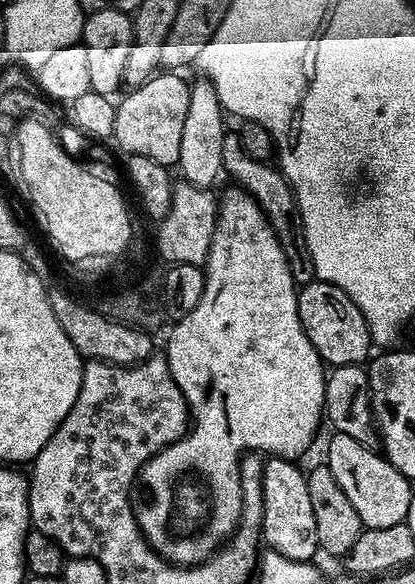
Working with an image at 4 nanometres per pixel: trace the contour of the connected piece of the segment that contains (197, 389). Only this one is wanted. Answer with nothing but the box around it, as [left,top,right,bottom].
[134,186,326,566]

